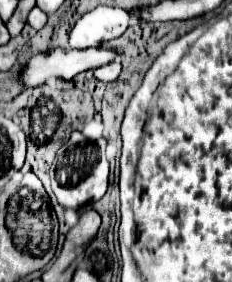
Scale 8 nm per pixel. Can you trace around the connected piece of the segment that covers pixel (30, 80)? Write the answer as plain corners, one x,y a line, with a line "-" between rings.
92,47
92,49
84,49
84,51
54,49
46,55
36,55
26,65
20,79
24,81
26,87
38,87
52,75
62,77
62,79
72,79
74,75
78,75
86,69
102,67
102,65
114,61
116,57
118,57
116,49
104,49
104,47

